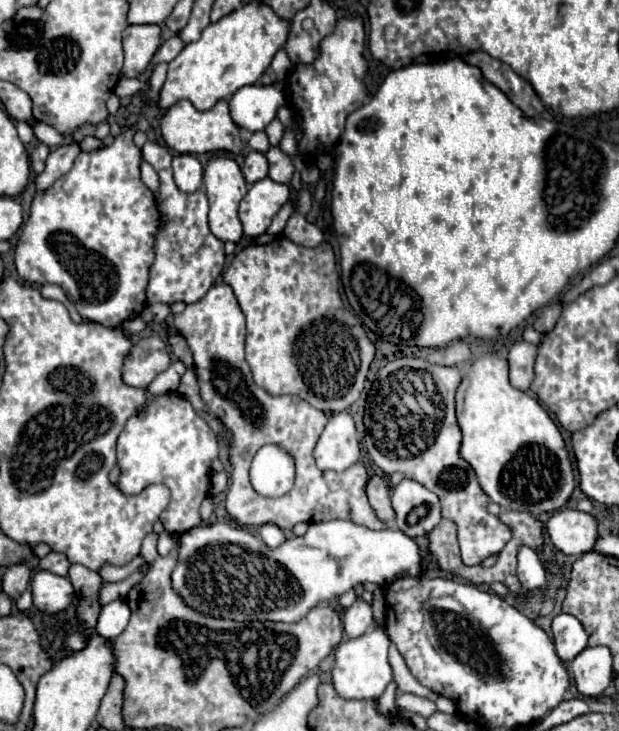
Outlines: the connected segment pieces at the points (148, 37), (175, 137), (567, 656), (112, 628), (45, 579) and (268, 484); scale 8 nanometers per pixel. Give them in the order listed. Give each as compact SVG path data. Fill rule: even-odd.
M128 26L124 30L124 78L138 78L146 72L152 56L160 48L160 26Z
M180 100L162 112L160 130L162 130L164 142L180 154L204 154L204 152L218 152L218 150L238 154L244 148L244 144L238 136L238 126L230 118L230 110L228 110L226 100L216 102L214 108L204 110L204 112L196 110L192 106L192 102Z
M558 614L552 620L552 636L562 662L572 662L588 646L588 634L580 626L580 620L570 614Z
M114 600L106 606L102 606L102 612L100 612L100 618L98 618L98 624L96 624L96 634L106 638L106 640L112 640L116 638L124 626L128 624L128 618L130 618L130 610L126 606L124 600Z
M38 570L30 586L32 586L32 604L46 614L56 614L66 610L74 596L68 578L56 576L48 570Z
M264 444L250 466L252 488L266 498L278 498L290 492L294 476L296 468L290 452L276 444Z

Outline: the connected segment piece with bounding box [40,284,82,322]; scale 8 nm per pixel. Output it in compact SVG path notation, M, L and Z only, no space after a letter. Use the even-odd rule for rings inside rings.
M44 284L44 286L40 288L40 292L42 292L42 296L44 296L44 298L50 298L50 300L58 300L58 302L62 302L62 304L68 308L68 312L70 312L70 318L72 318L74 322L82 322L82 318L80 318L80 314L76 312L74 304L72 304L72 302L66 298L66 294L64 294L64 290L62 290L60 286Z

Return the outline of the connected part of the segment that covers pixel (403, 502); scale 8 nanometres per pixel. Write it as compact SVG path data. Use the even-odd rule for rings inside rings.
M404 478L392 490L392 508L396 512L394 524L410 538L426 536L440 522L440 502L434 492Z

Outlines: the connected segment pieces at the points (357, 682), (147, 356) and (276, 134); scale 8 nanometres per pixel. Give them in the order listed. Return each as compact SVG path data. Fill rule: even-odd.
M372 628L366 634L340 642L334 652L334 668L332 668L332 684L336 692L346 700L378 700L392 680L392 668L388 664L388 646L390 638L384 630Z
M158 336L142 338L132 346L122 364L122 380L128 386L148 388L148 384L170 366L166 344Z
M274 118L274 120L268 124L266 134L268 134L270 144L272 144L272 146L278 146L278 144L280 144L280 138L282 138L282 134L284 134L284 126L282 126L282 122L280 122L278 118Z

